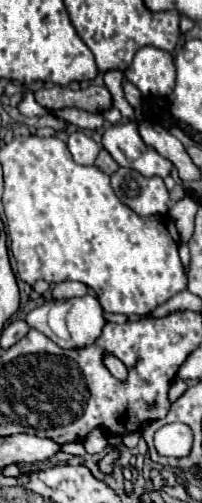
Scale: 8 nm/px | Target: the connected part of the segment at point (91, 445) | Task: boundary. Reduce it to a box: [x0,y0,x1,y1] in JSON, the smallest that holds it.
[83,432,107,454]

